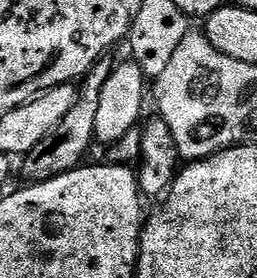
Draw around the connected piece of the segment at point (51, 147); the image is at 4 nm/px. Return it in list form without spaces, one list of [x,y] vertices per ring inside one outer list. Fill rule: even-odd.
[[[103,57],[84,75],[79,87],[74,107],[66,113],[66,118],[55,128],[41,143],[31,149],[23,156],[22,171],[29,182],[45,181],[54,178],[58,174],[75,169],[83,162],[84,153],[90,145],[95,142],[96,132],[94,131],[95,120],[98,115],[99,100],[103,84],[109,79],[114,68],[113,61],[108,57]]]

